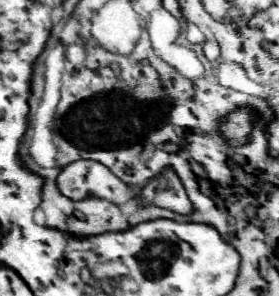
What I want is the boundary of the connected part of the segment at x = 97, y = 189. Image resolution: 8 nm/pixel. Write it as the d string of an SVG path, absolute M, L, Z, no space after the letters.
M74 161L62 167L56 185L62 195L74 201L84 197L100 197L122 207L134 197L130 195L130 187L126 187L122 179L112 175L98 161Z

